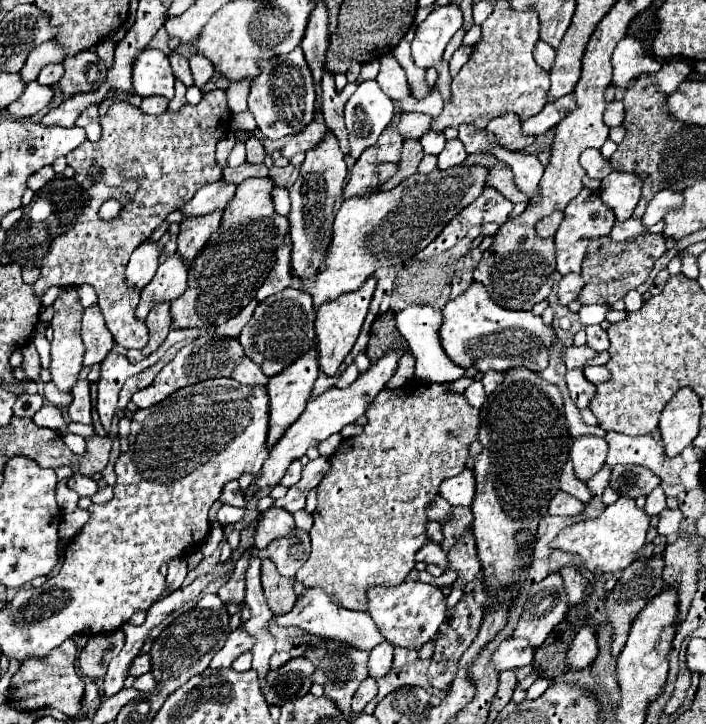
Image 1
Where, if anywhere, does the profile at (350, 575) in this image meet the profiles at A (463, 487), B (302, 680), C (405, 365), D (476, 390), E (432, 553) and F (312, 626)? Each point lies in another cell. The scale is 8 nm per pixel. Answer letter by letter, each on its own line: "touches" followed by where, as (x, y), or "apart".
A: touches (449, 478)
B: apart
C: touches (400, 385)
D: touches (468, 403)
E: touches (418, 549)
F: touches (334, 600)

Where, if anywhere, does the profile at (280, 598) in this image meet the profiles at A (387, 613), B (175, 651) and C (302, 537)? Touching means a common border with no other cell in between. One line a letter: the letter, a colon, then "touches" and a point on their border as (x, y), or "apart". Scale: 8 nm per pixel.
A: apart
B: apart
C: touches (277, 568)

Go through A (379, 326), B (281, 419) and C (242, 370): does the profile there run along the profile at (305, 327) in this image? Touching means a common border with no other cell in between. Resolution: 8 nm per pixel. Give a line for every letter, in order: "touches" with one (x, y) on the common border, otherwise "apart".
A: apart
B: touches (292, 362)
C: touches (258, 365)

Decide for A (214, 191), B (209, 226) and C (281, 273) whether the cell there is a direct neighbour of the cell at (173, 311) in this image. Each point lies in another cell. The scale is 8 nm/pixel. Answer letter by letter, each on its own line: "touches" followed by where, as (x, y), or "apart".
A: touches (231, 198)
B: touches (208, 237)
C: touches (271, 268)

